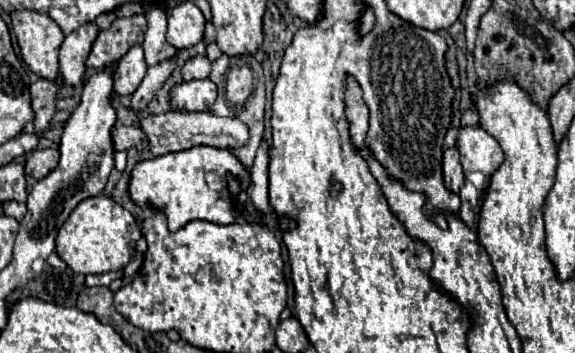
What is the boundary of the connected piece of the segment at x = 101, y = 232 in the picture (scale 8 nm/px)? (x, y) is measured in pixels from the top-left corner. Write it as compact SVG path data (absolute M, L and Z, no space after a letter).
M95 195L81 201L57 235L59 257L77 273L101 275L107 271L121 271L131 261L131 245L141 239L135 217L115 203L111 197Z

